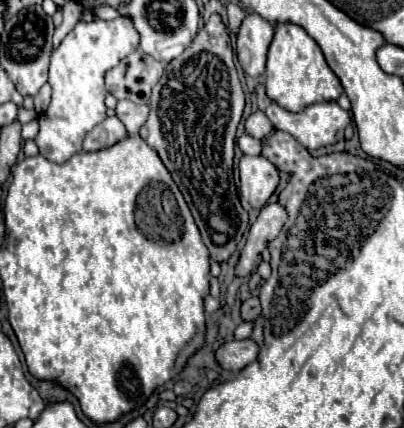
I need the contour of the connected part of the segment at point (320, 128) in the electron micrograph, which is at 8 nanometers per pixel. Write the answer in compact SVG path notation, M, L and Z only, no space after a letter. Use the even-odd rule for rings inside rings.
M336 101L316 103L316 105L306 107L306 109L300 111L300 113L290 113L290 111L282 109L278 103L270 103L270 105L266 107L266 115L268 115L268 119L274 123L274 129L280 129L280 131L290 133L290 135L296 137L306 149L320 149L320 147L338 143L338 141L344 137L346 125L352 123L348 111L344 111Z

